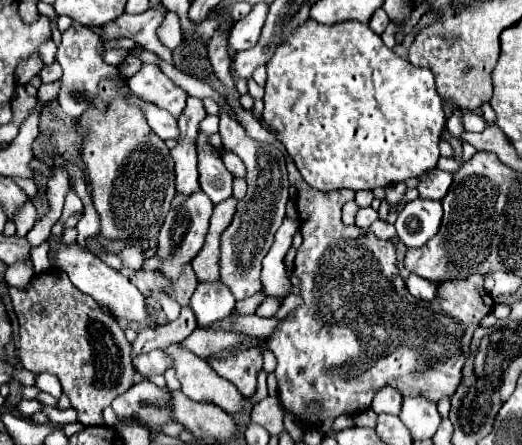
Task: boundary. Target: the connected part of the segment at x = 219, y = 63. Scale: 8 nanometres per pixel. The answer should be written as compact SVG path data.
M215 32L215 36L207 44L207 56L213 66L213 72L227 88L227 102L239 116L241 126L247 134L259 142L271 142L277 145L287 158L289 182L297 188L297 214L301 220L301 236L303 244L297 250L295 258L295 276L299 278L299 296L303 300L287 318L279 322L273 336L269 336L263 346L275 352L277 368L277 396L281 406L295 416L299 424L307 424L309 406L319 406L319 412L311 420L311 424L319 426L323 420L335 420L337 416L355 416L363 410L371 408L371 400L375 392L383 386L393 386L401 396L423 396L431 402L439 402L441 398L451 398L463 378L461 370L467 360L469 344L473 332L479 328L481 320L493 310L493 298L483 288L483 276L469 276L465 280L447 280L439 284L437 296L431 302L417 300L409 296L405 282L397 268L397 250L391 240L379 240L371 228L363 230L359 226L345 226L341 222L341 208L345 202L353 200L355 194L351 190L335 190L335 192L319 192L301 180L299 170L295 168L291 156L275 140L275 132L261 126L257 118L249 110L243 110L239 104L239 94L233 86L229 74L229 56L227 56L227 36L223 32Z

